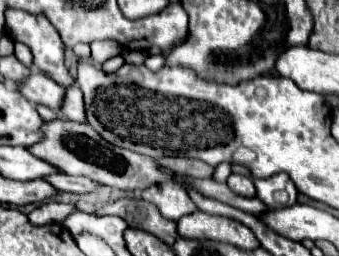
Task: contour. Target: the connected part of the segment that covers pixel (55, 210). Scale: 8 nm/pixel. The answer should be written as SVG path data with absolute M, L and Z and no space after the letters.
M49 202L49 204L41 204L39 208L35 208L29 214L29 220L33 224L49 224L49 222L63 222L65 216L73 210L71 204L57 204L57 202Z

